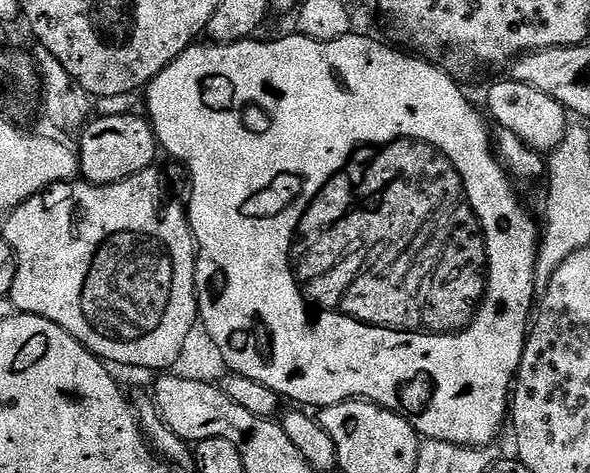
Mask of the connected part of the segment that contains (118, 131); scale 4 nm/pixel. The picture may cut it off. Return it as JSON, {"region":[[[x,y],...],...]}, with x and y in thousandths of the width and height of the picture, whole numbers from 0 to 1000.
{"region":[[[234,239],[154,249],[139,268],[136,288],[139,296],[134,298],[129,321],[132,359],[144,385],[161,391],[210,383],[231,366],[256,359],[263,351],[261,334],[271,328],[253,249]]]}

